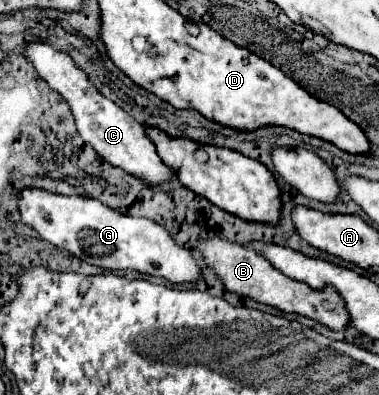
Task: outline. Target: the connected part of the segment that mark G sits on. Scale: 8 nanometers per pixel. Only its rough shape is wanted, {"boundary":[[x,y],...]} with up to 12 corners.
{"boundary":[[24,190],[22,222],[106,270],[198,282],[158,222]]}

